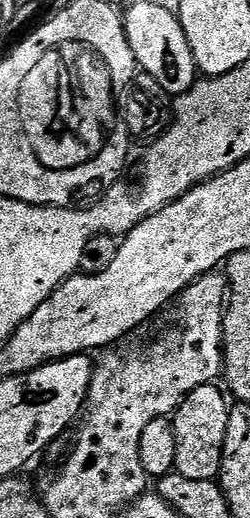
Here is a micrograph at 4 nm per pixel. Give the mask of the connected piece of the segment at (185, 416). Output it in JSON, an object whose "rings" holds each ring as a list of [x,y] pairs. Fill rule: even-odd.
{"rings":[[[212,383],[197,387],[197,391],[189,394],[173,414],[177,439],[174,472],[185,475],[185,479],[214,481],[218,478],[219,468],[222,466],[222,451],[227,445],[227,429],[233,424],[233,418],[228,398],[224,390],[219,390],[217,386],[218,384]]]}

